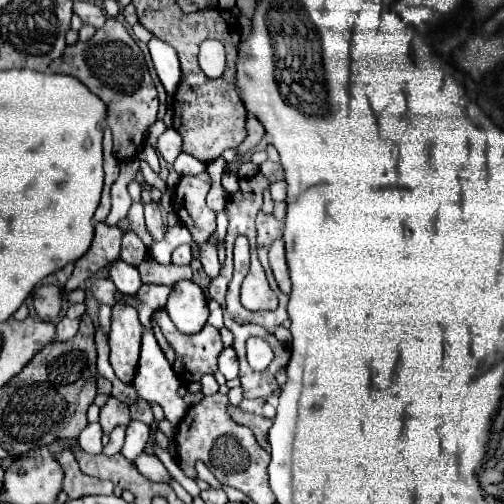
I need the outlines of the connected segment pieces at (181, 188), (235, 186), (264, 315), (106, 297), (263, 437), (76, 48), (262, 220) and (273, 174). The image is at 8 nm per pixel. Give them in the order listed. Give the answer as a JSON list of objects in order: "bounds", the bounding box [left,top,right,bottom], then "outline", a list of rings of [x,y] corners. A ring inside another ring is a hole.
[{"bounds":[175,173,215,243],"outline":[[[207,173],[181,177],[175,189],[175,211],[197,243],[207,241],[215,233],[215,213],[205,205],[211,179]]]},{"bounds":[221,173,239,194],"outline":[[[224,173],[221,184],[228,194],[235,193],[235,191],[239,190],[239,179],[238,174]]]},{"bounds":[253,289,289,333],"outline":[[[275,289],[275,293],[277,293],[277,297],[279,297],[279,307],[277,307],[275,311],[255,311],[255,313],[253,313],[253,323],[265,327],[269,333],[273,333],[273,331],[287,319],[285,307],[287,307],[287,299],[289,299],[289,297],[287,297],[285,293],[281,293],[279,289]]]},{"bounds":[93,279,115,305],"outline":[[[99,279],[93,283],[93,295],[97,297],[99,303],[115,305],[115,285],[109,279]]]},{"bounds":[229,405,271,451],"outline":[[[229,405],[229,415],[231,415],[231,419],[236,423],[241,423],[241,425],[249,427],[255,437],[257,437],[257,443],[259,443],[265,451],[269,451],[269,443],[267,443],[267,431],[271,429],[271,421],[269,421],[269,419],[257,417],[257,415],[253,415],[253,413],[243,413],[243,411],[239,411],[239,409],[233,407],[233,405]]]},{"bounds":[51,19,157,161],"outline":[[[109,19],[109,25],[95,31],[89,41],[77,41],[67,47],[65,53],[51,63],[51,73],[71,75],[79,79],[89,91],[93,91],[107,105],[107,123],[113,131],[113,157],[117,161],[127,161],[137,155],[139,147],[145,143],[149,127],[157,119],[157,89],[147,71],[143,51],[129,35],[125,25],[117,19]]]},{"bounds":[257,213,283,255],"outline":[[[259,213],[257,215],[257,227],[259,227],[259,255],[267,255],[269,243],[273,243],[275,239],[281,239],[283,223],[277,221],[273,215]]]},{"bounds":[259,161,285,183],"outline":[[[265,161],[265,163],[261,163],[261,165],[259,165],[259,171],[261,171],[261,173],[263,173],[271,183],[281,181],[281,179],[285,177],[283,167],[281,167],[279,163],[273,163],[273,161]]]}]

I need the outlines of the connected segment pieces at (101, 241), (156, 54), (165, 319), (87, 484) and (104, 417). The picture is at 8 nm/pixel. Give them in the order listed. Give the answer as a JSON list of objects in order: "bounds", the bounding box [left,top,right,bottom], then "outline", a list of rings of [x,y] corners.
[{"bounds":[65,223,123,293],"outline":[[[95,223],[95,239],[89,251],[75,261],[75,271],[65,283],[65,293],[71,293],[73,289],[83,287],[91,275],[95,275],[99,269],[115,261],[121,249],[121,237],[123,237],[123,229],[109,227],[105,223]]]},{"bounds":[149,37,181,95],"outline":[[[153,37],[149,41],[149,51],[151,51],[155,71],[163,83],[165,91],[169,95],[175,95],[175,91],[181,83],[181,67],[179,67],[179,59],[177,59],[175,49],[171,45],[167,45],[165,41]]]},{"bounds":[151,309,223,381],"outline":[[[165,309],[153,313],[151,319],[157,321],[171,347],[181,347],[181,351],[185,351],[185,355],[181,355],[181,363],[191,363],[191,381],[199,381],[205,373],[217,371],[217,355],[223,351],[223,343],[215,327],[205,325],[203,331],[185,335],[171,323]]]},{"bounds":[55,451,113,499],"outline":[[[61,451],[55,455],[59,465],[63,467],[63,491],[69,495],[69,499],[85,497],[85,495],[111,495],[113,493],[113,483],[85,475],[71,451]]]},{"bounds":[99,395,131,435],"outline":[[[110,395],[107,405],[101,409],[101,419],[99,419],[99,423],[101,423],[101,427],[103,427],[103,433],[109,435],[115,427],[127,425],[129,421],[131,421],[131,417],[129,417],[129,407]]]}]

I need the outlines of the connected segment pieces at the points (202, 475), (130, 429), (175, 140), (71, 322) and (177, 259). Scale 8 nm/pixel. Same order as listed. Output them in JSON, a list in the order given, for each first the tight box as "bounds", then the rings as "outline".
[{"bounds":[195,461,222,489],"outline":[[[198,461],[195,465],[195,469],[197,472],[197,477],[199,479],[206,481],[213,488],[216,489],[222,488],[222,484],[219,481],[217,481],[217,479],[209,471],[209,469],[207,469],[203,462]]]},{"bounds":[121,421,149,461],"outline":[[[131,421],[127,425],[127,433],[125,433],[125,443],[123,443],[121,455],[125,459],[133,461],[137,455],[141,455],[147,439],[149,439],[149,425],[145,425],[141,421]]]},{"bounds":[157,129,181,163],"outline":[[[167,129],[159,139],[157,139],[157,151],[161,153],[161,157],[167,163],[173,163],[177,159],[177,155],[181,153],[181,135],[175,129]]]},{"bounds":[55,317,79,341],"outline":[[[63,317],[57,323],[57,337],[55,337],[55,341],[69,341],[69,339],[73,339],[73,335],[77,333],[77,329],[79,329],[79,321],[77,319]]]},{"bounds":[171,245,193,265],"outline":[[[179,245],[171,255],[171,263],[175,263],[175,265],[189,265],[191,259],[193,259],[193,255],[191,255],[189,245]]]}]

